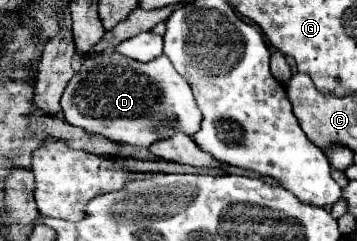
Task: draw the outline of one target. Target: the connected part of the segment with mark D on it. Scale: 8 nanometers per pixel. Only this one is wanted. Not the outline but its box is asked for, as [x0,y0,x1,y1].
[61,32,203,146]

